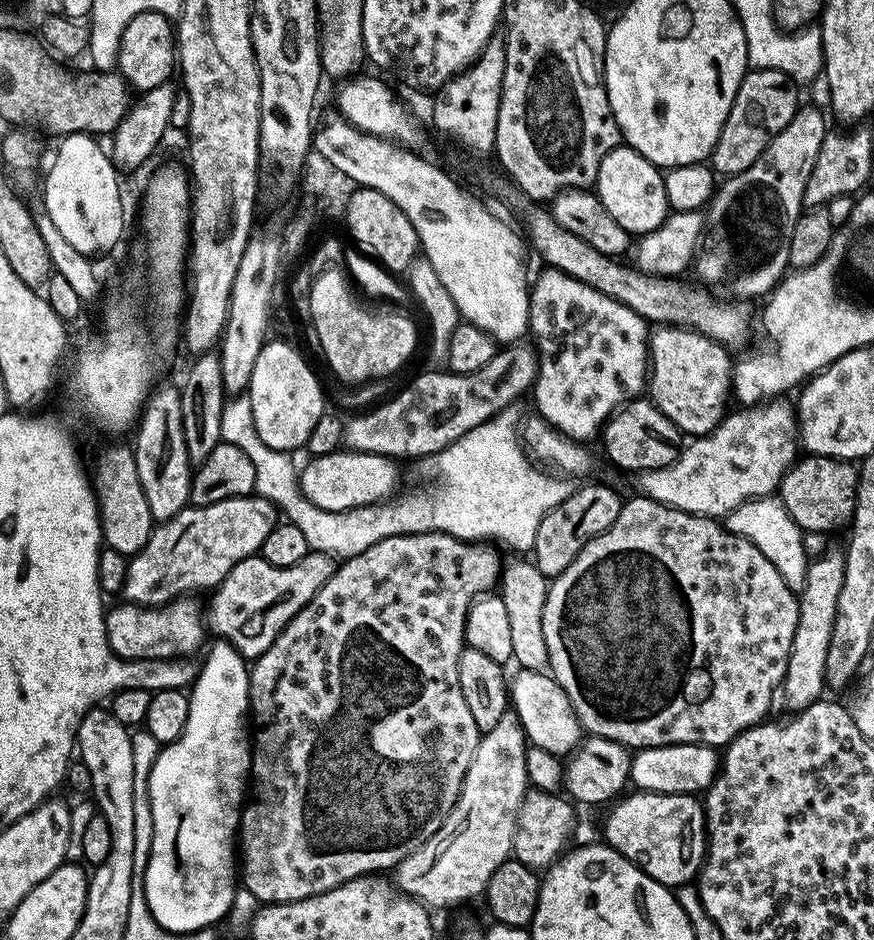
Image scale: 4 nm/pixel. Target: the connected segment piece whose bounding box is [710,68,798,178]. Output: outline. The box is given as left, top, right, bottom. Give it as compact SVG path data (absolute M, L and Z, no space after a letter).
M754 68L745 72L742 82L738 86L738 94L730 106L730 114L726 114L726 122L722 126L722 134L712 151L710 157L711 167L721 177L727 178L729 176L737 176L742 170L754 166L754 162L760 157L762 150L766 150L766 146L770 146L773 138L794 118L798 107L796 92L798 92L797 85L793 84L786 74L782 74L778 70Z

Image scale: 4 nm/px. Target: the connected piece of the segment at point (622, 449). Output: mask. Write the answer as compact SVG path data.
M637 398L629 400L622 407L617 408L612 417L604 423L602 429L602 441L604 440L604 452L620 468L629 468L633 474L639 474L654 468L665 468L668 464L673 464L680 456L682 447L682 433L662 410L658 410L656 405L648 398Z

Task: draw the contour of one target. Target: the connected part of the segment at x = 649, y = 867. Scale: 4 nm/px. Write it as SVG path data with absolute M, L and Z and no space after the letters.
M639 790L632 794L617 799L607 809L609 812L604 820L603 839L608 847L621 852L631 864L637 864L650 878L670 889L691 885L704 866L705 805L701 801L699 804L695 795L660 795Z

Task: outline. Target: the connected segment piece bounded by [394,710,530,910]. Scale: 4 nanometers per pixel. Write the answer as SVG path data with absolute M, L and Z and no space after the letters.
M504 712L494 722L494 730L481 735L470 770L464 775L460 797L440 829L396 865L394 883L400 891L432 910L452 908L483 893L494 870L512 856L518 810L530 787L526 774L528 750L516 713Z

